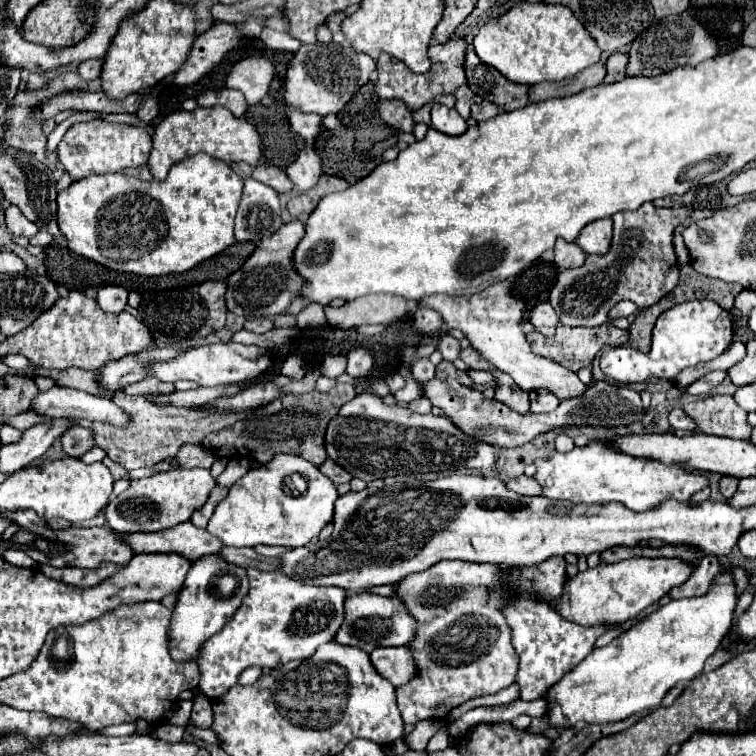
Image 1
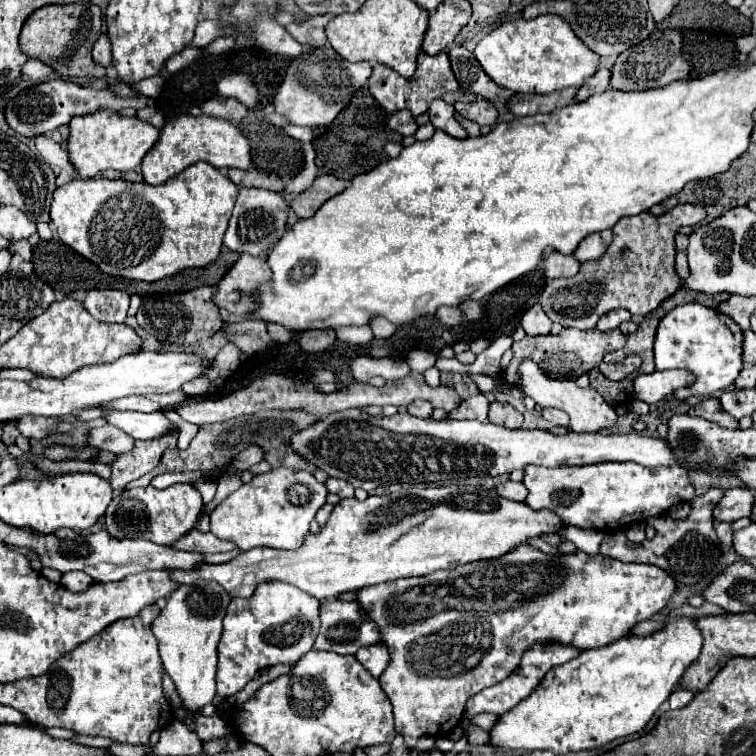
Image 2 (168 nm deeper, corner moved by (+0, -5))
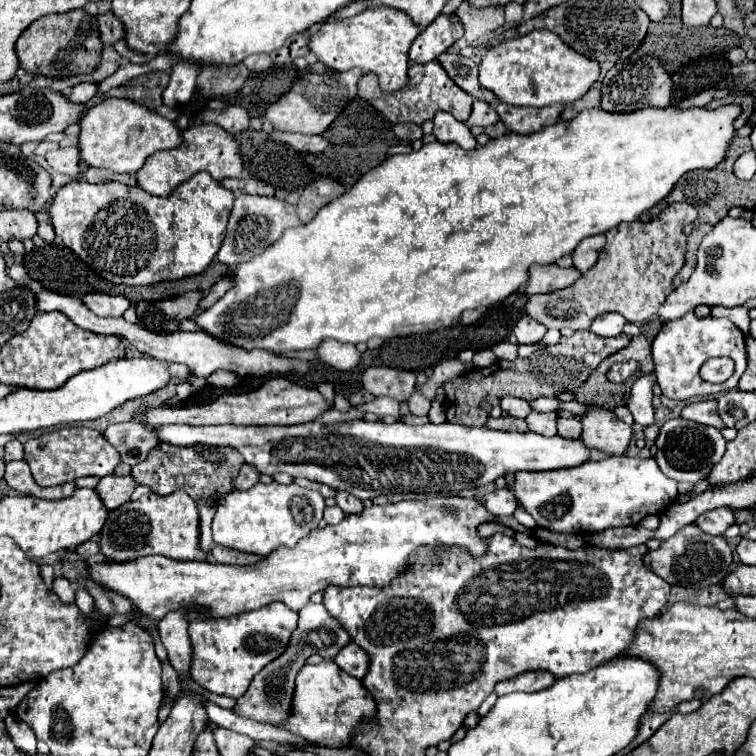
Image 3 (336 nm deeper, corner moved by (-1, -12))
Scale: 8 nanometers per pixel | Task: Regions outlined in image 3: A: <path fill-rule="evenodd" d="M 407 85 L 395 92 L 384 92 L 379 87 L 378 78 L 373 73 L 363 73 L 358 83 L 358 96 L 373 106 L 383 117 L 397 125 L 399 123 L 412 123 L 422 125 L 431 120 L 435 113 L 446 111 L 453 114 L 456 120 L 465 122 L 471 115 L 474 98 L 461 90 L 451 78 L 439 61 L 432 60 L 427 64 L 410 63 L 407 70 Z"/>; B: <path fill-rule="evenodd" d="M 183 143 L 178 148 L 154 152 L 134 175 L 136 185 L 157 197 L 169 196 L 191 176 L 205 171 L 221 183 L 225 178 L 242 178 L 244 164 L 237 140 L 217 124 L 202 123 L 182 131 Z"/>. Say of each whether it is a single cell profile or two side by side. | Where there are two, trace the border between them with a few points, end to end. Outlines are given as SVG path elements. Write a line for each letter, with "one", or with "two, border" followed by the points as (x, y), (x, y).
A: one
B: one

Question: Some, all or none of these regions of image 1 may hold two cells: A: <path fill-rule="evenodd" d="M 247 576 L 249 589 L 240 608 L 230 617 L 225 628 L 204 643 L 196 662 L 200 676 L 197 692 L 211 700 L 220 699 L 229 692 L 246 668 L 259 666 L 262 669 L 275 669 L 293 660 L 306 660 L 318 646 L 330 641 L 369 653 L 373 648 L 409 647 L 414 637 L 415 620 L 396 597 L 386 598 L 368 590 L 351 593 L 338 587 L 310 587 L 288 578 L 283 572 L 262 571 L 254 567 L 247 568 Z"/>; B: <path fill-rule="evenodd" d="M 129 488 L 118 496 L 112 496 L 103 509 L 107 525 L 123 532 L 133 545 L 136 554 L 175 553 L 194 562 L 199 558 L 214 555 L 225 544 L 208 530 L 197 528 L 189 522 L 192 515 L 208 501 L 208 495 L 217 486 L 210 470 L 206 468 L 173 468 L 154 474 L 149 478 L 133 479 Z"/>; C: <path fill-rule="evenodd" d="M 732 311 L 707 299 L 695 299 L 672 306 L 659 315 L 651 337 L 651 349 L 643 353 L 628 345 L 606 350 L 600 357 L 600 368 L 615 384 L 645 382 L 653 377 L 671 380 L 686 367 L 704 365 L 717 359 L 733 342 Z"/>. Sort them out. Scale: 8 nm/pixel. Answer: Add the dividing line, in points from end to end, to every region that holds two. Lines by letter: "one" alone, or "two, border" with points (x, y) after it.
A: two, border (348, 592), (342, 603), (342, 621), (333, 635), (334, 640)
B: two, border (188, 522), (178, 523), (164, 530), (130, 532), (126, 534)
C: one

